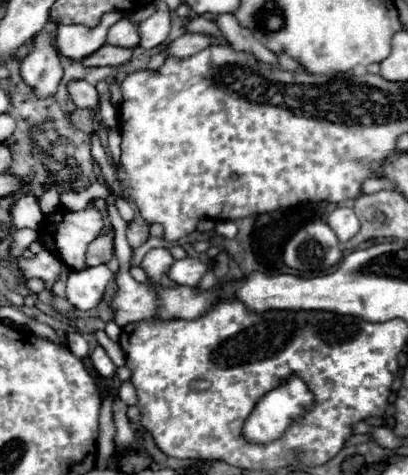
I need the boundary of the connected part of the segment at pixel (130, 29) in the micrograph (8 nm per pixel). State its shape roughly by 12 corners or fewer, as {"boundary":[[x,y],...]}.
{"boundary":[[129,19],[115,23],[107,43],[137,47],[139,33]]}

